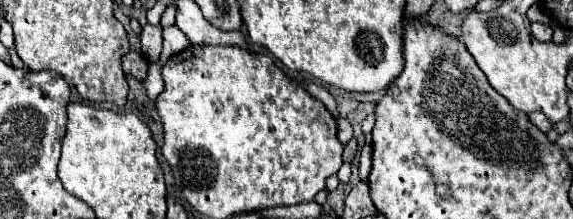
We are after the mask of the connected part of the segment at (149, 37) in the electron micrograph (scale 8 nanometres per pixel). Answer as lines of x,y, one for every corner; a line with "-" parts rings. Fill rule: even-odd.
146,24
140,32
140,42
142,42
142,54
146,56
146,60
158,62
162,52
162,28

